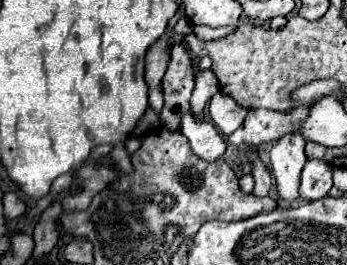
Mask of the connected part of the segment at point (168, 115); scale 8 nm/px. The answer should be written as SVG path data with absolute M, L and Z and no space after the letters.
M173 44L171 48L171 62L163 76L161 90L163 90L163 110L159 114L161 126L169 130L181 128L181 114L189 112L189 98L195 88L193 80L193 66L189 52L181 44Z

